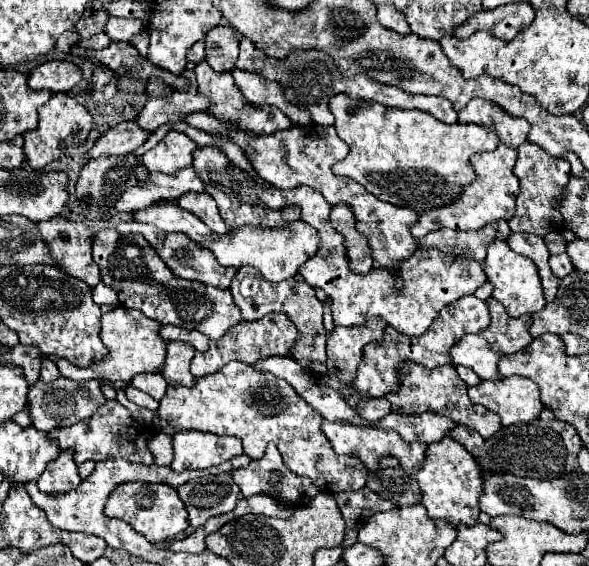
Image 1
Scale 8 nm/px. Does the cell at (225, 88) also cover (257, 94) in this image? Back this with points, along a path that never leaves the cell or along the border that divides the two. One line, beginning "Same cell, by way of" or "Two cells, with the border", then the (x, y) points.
Two cells, with the border (231, 72), (235, 85), (248, 102), (257, 107), (274, 105), (281, 109), (296, 126)

